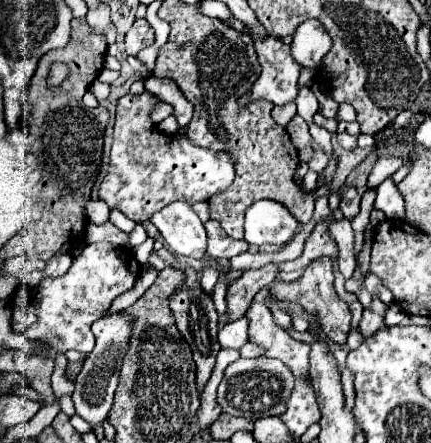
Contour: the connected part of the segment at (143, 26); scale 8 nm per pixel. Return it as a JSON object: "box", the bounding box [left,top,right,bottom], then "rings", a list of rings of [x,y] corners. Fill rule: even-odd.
{"box":[126,19,154,55],"rings":[[[136,19],[130,31],[126,33],[126,53],[136,55],[140,49],[154,43],[154,29],[146,19]]]}

